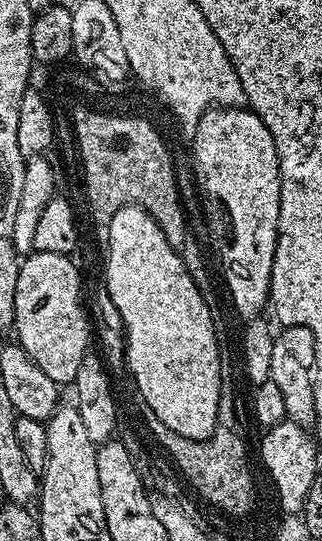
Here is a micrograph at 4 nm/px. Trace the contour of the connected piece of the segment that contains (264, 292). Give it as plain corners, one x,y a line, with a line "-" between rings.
213,106
206,109
197,126
192,129
194,136
194,160
198,163
198,188
202,191
202,204
206,207
206,224
222,263
222,276
230,291
234,308
245,318
261,317
262,307
267,307
270,298
272,262
278,241
278,219
280,218
280,166
276,154
276,142
268,134
261,118
249,107
223,108

